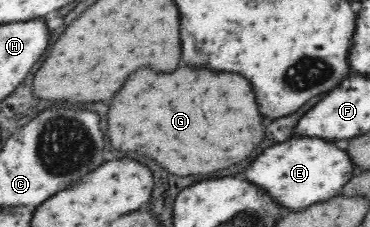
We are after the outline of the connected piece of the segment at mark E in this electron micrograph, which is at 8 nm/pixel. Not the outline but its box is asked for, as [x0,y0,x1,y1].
[245,137,354,211]

